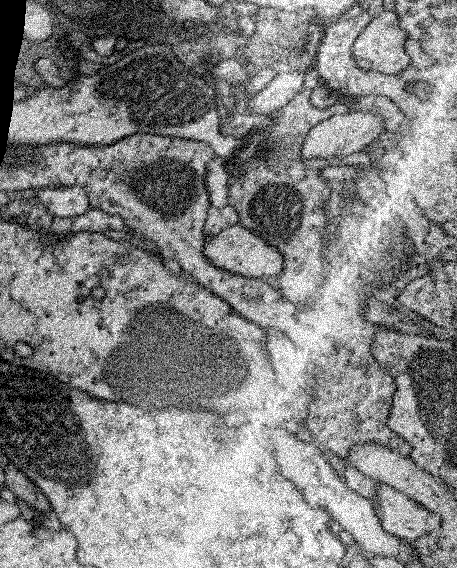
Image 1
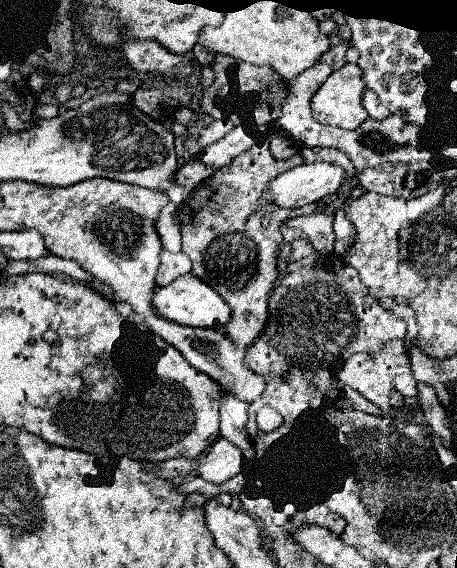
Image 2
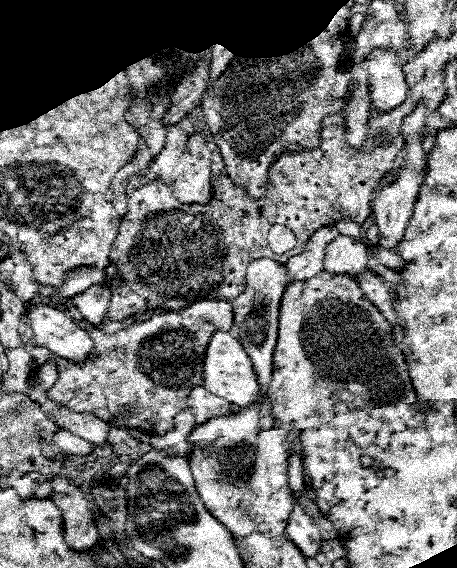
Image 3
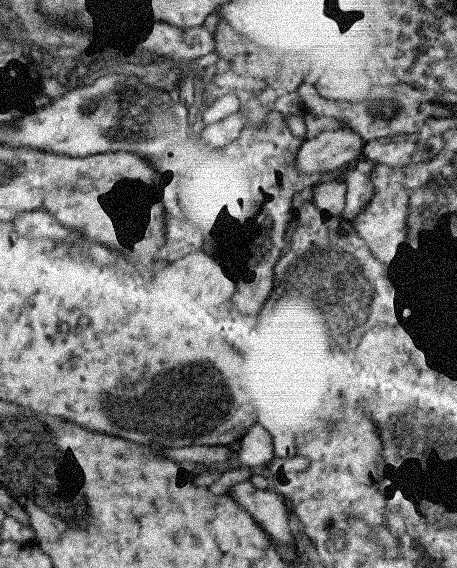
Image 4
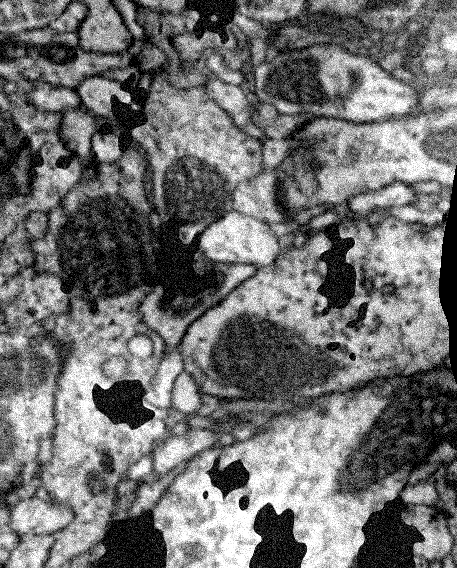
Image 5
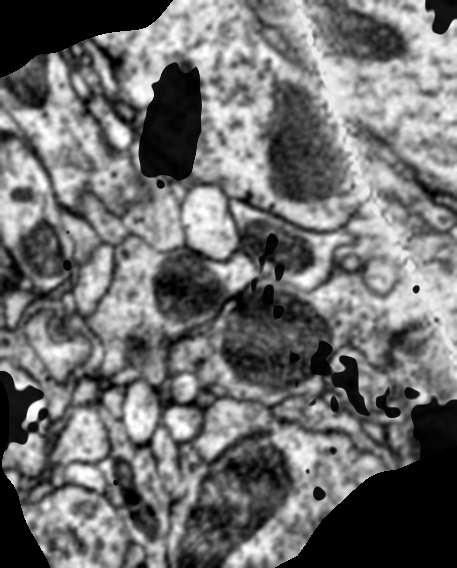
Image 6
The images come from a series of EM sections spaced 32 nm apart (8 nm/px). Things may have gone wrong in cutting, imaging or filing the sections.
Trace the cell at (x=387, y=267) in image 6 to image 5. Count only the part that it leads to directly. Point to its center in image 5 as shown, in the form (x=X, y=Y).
(x=115, y=368)

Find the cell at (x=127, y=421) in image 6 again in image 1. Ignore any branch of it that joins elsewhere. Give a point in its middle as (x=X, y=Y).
(x=340, y=136)

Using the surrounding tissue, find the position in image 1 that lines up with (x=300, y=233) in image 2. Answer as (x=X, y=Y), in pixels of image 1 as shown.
(x=346, y=182)

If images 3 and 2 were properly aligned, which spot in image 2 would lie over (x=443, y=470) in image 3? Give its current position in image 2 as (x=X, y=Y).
(x=0, y=397)

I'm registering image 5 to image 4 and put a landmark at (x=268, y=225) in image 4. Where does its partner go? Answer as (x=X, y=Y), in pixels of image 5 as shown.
(x=167, y=179)

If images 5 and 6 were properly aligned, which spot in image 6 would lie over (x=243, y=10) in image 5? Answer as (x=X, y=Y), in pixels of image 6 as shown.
(x=2, y=326)

